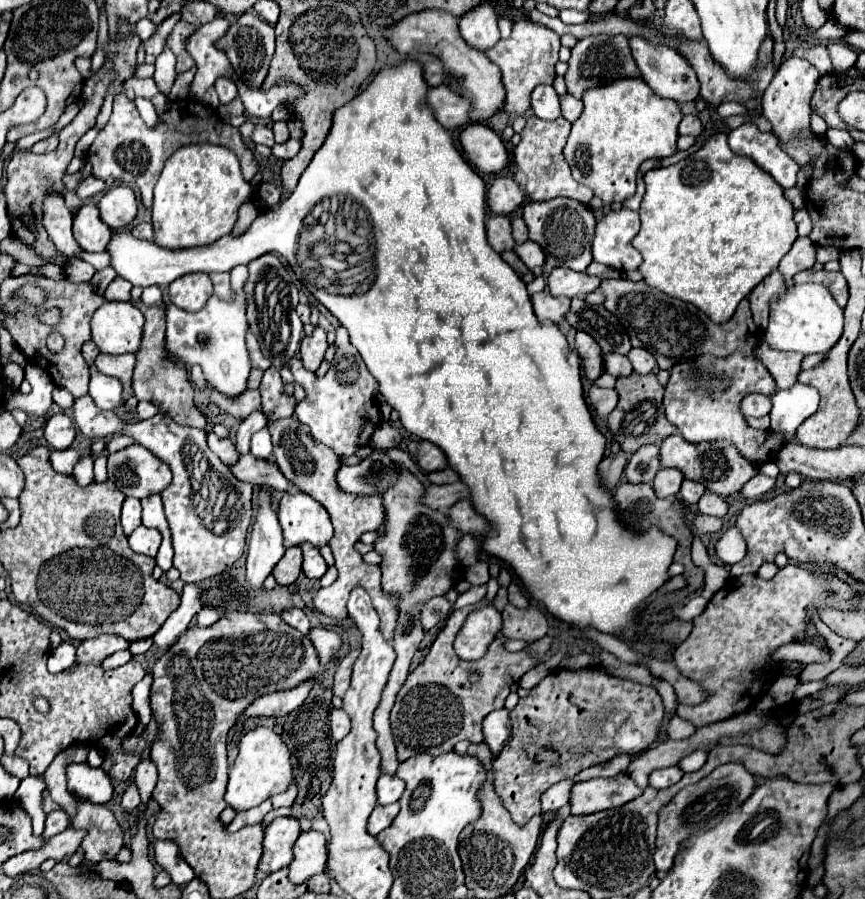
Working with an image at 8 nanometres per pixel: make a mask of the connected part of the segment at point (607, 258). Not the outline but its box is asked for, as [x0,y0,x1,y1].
[592,208,642,270]

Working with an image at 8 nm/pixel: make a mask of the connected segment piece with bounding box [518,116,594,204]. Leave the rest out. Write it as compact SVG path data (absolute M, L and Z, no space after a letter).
M536 116L528 118L528 124L520 132L522 140L518 144L518 168L526 174L526 192L532 200L550 200L556 196L566 196L572 200L578 200L582 204L588 204L592 200L590 188L578 184L572 178L570 166L564 160L562 148L566 144L566 138L570 134L570 122L564 118L556 120L540 120Z

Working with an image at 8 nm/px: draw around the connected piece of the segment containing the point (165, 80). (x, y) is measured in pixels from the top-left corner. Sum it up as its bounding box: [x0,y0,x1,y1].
[154,43,176,94]

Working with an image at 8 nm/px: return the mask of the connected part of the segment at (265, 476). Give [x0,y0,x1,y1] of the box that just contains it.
[230,454,292,490]

